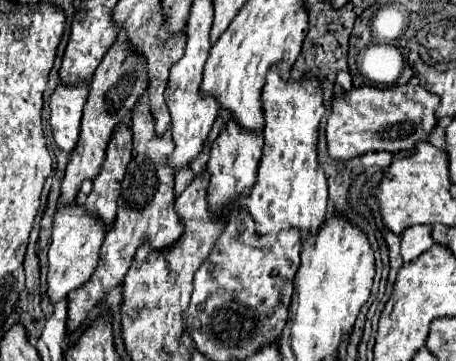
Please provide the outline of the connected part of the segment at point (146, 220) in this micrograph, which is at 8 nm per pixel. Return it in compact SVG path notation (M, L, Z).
M146 92L142 94L142 98L136 102L132 110L132 132L134 132L132 162L128 164L126 178L122 182L122 194L118 198L116 220L106 232L106 240L100 250L96 272L90 276L90 282L84 282L78 290L70 292L70 302L68 302L68 328L70 330L76 330L86 320L88 310L94 304L98 304L108 290L116 288L124 280L126 270L130 268L130 262L134 258L134 252L142 240L150 238L154 248L164 250L164 248L170 248L182 236L182 230L184 230L184 224L174 208L176 170L170 168L168 164L168 156L174 150L172 134L170 130L164 132L162 136L156 134L154 116L150 112L150 100Z

